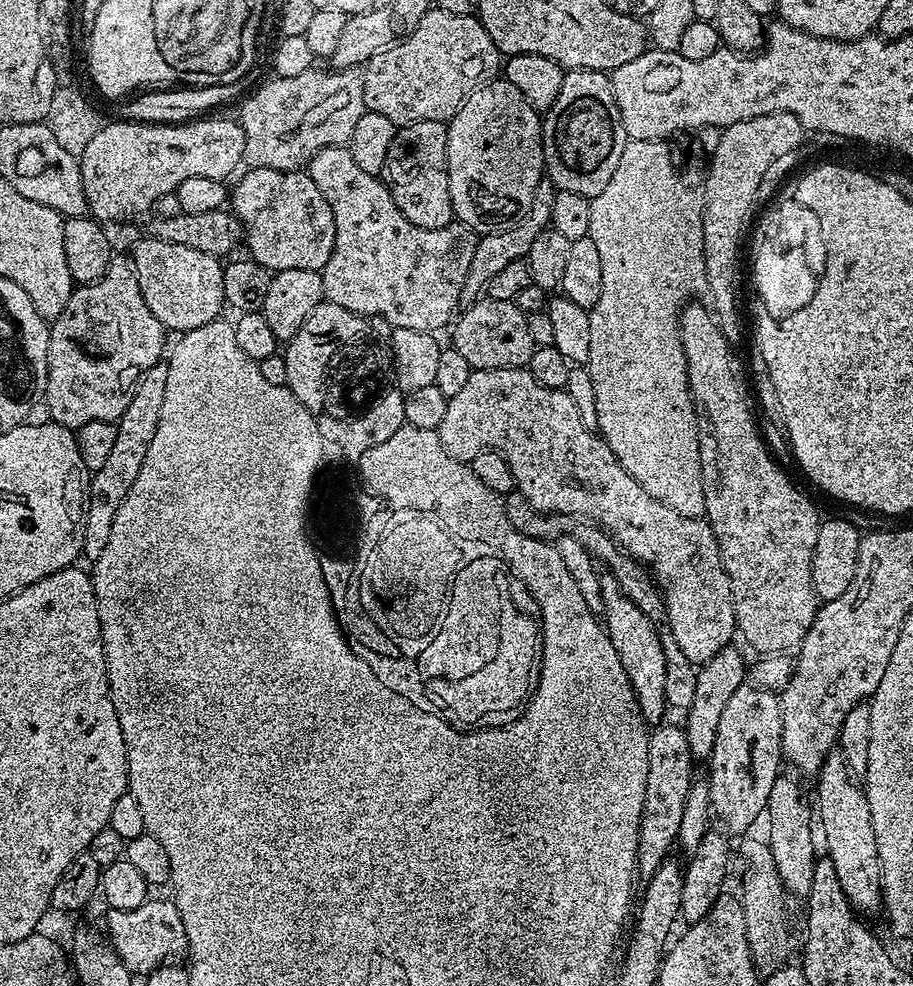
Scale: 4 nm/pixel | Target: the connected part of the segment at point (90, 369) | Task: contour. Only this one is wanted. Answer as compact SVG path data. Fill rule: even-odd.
M113 258L102 278L98 278L93 284L73 287L70 302L66 302L66 310L62 310L62 314L51 321L48 333L48 381L42 400L48 403L51 423L75 430L86 422L119 420L126 406L130 406L132 391L136 388L140 375L150 370L150 366L161 363L166 352L164 336L166 337L166 329L162 322L158 322L154 314L150 314L150 306L146 306L142 298L131 259Z

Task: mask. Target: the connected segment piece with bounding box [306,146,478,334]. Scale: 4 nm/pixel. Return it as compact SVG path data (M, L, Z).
M347 146L318 150L308 161L306 171L314 186L322 190L322 198L330 202L330 210L334 214L334 250L322 273L324 300L365 318L381 315L392 328L433 334L439 333L439 328L447 329L454 313L461 307L460 291L474 258L477 233L459 222L441 228L414 226L414 222L398 210L383 179L360 169Z

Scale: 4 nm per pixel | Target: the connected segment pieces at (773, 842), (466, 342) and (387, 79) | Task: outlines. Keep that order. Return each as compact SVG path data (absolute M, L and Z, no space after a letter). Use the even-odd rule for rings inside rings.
M795 770L781 771L774 778L774 787L770 789L770 798L766 809L768 836L766 843L772 851L774 866L784 884L789 897L797 896L800 902L807 901L810 894L810 882L814 882L814 866L818 859L816 844L812 841L812 824L814 828L814 808L804 797L804 788L800 785L801 773Z
M477 298L473 304L467 305L455 317L450 328L451 332L451 347L456 348L458 354L466 358L466 362L470 362L473 370L477 368L523 368L528 365L530 354L534 354L537 348L534 338L530 338L527 315L511 300Z
M433 6L404 39L396 41L389 48L383 48L363 65L364 106L374 114L386 114L386 118L393 120L397 126L419 120L447 122L464 105L464 99L493 79L501 68L502 54L475 15L446 14L441 8Z

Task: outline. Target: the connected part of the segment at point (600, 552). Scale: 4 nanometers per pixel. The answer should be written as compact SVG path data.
M515 490L503 497L503 502L506 518L510 518L510 526L514 526L514 530L549 542L555 542L563 535L578 538L578 542L582 542L582 546L586 546L586 550L592 555L593 560L601 565L609 564L613 568L609 569L614 573L616 579L619 580L620 585L623 586L625 594L640 607L642 612L646 614L646 618L650 618L658 626L663 625L667 621L668 615L664 605L664 595L660 593L660 588L653 580L652 573L639 560L629 556L627 552L619 548L615 540L599 524L581 520L578 516L561 516L559 514L539 512L537 508L530 506L530 502L521 492Z

